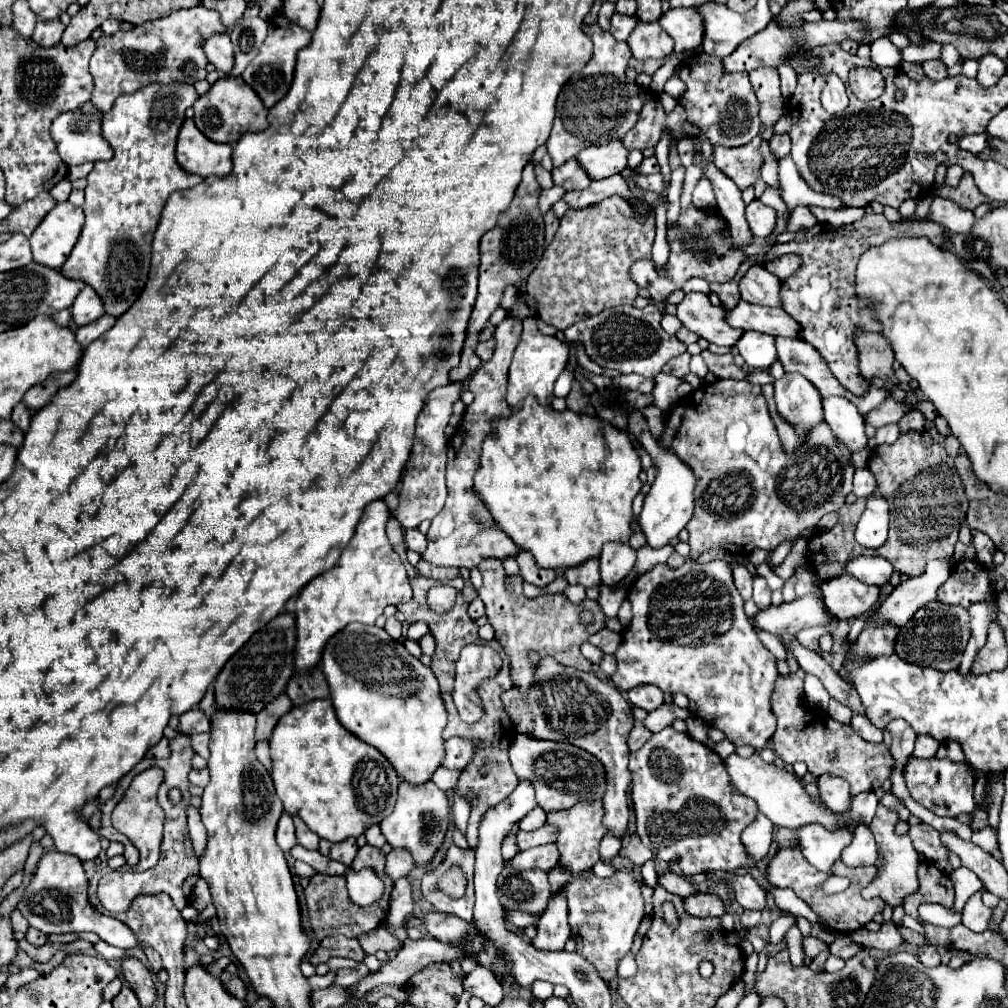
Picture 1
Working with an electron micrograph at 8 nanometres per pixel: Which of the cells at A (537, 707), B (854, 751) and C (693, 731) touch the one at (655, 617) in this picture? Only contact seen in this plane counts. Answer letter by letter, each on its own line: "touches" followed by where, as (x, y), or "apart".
A: touches (616, 687)
B: touches (772, 710)
C: touches (701, 720)

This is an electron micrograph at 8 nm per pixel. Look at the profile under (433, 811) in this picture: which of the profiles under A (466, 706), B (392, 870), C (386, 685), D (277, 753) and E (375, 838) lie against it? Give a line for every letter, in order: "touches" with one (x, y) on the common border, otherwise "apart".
A: apart
B: touches (408, 852)
C: touches (415, 784)
D: touches (394, 805)
E: touches (381, 833)

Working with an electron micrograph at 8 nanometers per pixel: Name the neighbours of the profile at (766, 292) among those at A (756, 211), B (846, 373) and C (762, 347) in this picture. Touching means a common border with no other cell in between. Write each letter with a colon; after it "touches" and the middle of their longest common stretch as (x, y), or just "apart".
A: apart
B: touches (780, 295)
C: apart

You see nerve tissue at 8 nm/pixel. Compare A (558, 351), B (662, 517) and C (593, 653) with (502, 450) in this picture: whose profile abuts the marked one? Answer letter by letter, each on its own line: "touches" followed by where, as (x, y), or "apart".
A: touches (533, 397)
B: touches (630, 435)
C: apart

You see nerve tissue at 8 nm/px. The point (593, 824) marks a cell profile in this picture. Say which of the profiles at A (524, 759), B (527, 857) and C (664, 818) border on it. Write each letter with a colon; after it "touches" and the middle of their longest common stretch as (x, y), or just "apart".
A: touches (575, 804)
B: touches (558, 851)
C: apart

